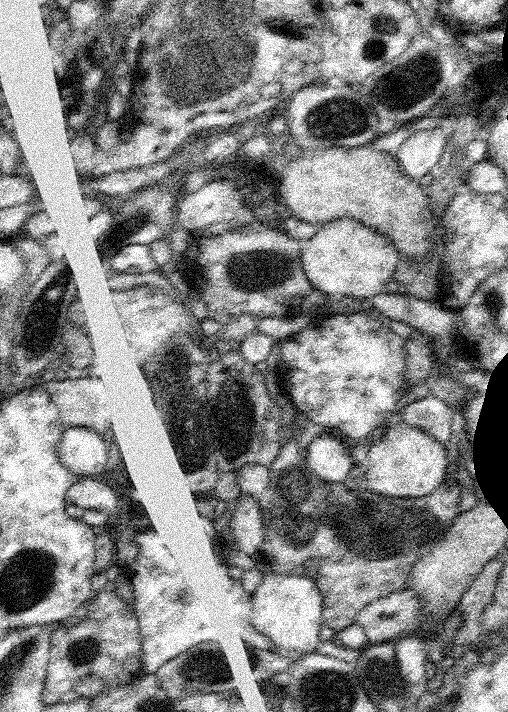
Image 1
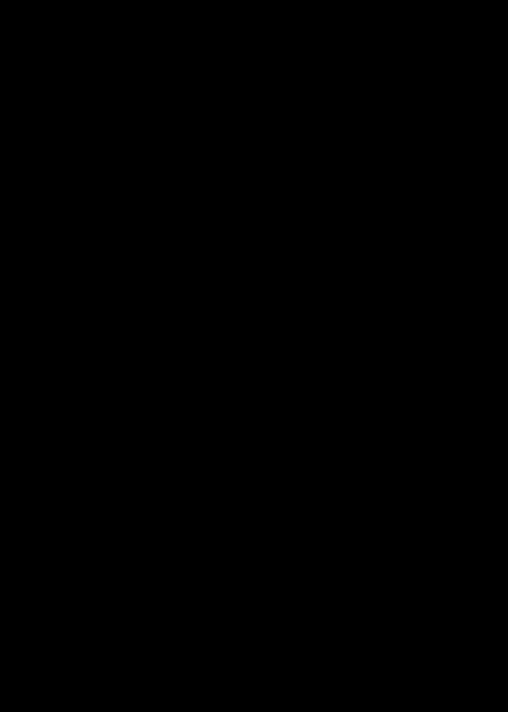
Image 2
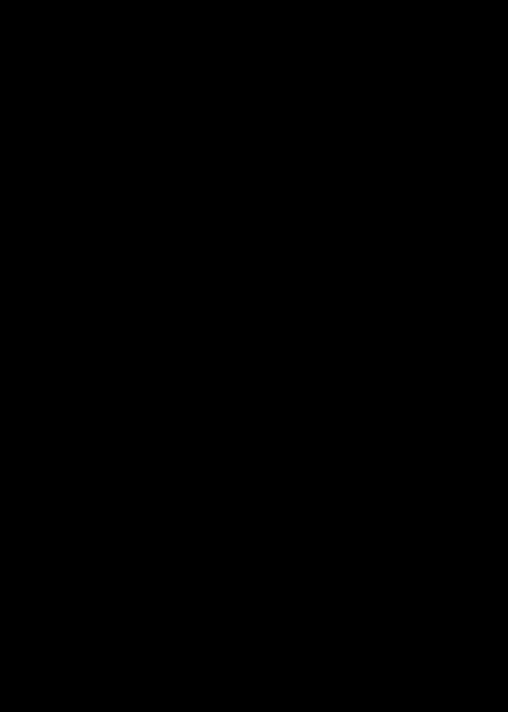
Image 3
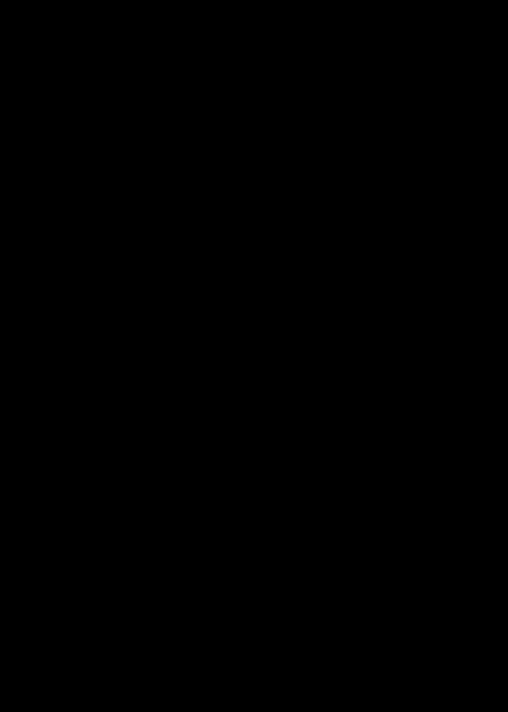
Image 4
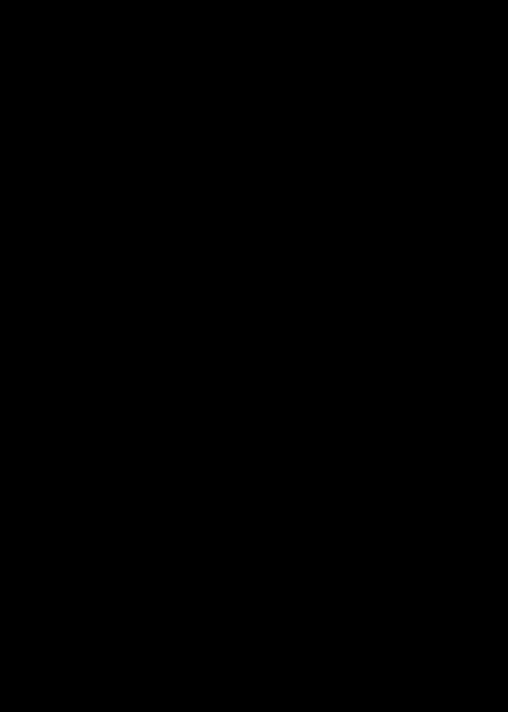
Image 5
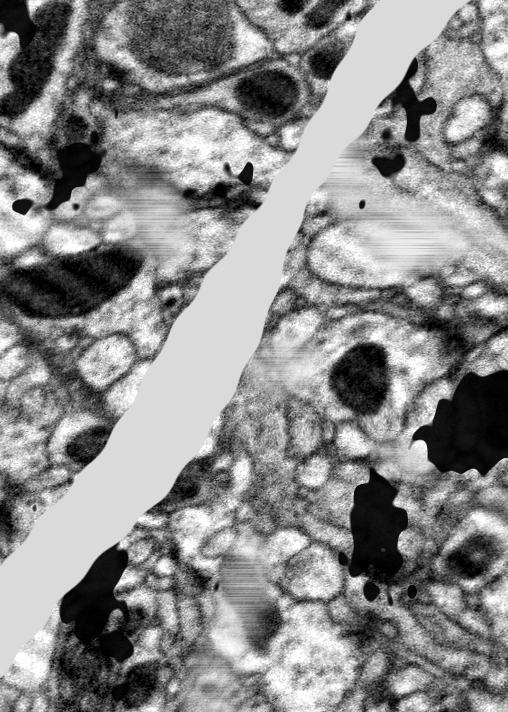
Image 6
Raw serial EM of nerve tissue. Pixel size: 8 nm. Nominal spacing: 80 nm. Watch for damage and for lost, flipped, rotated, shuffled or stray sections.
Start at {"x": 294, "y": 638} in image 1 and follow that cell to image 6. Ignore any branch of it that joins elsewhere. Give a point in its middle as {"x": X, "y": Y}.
{"x": 316, "y": 575}

